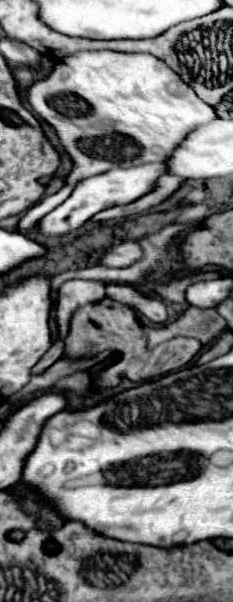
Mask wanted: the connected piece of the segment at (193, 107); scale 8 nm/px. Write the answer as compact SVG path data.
M108 49L78 51L62 57L46 77L36 81L28 89L28 101L32 109L56 131L60 145L72 159L72 171L67 176L66 185L59 192L40 201L20 219L18 223L20 231L30 229L48 211L52 211L56 205L64 202L78 181L116 167L132 167L132 165L164 161L168 157L168 151L172 151L182 141L182 137L188 135L188 131L216 119L214 109L208 103L200 101L194 89L186 85L178 77L178 73L168 69L164 61L144 53L120 53Z

